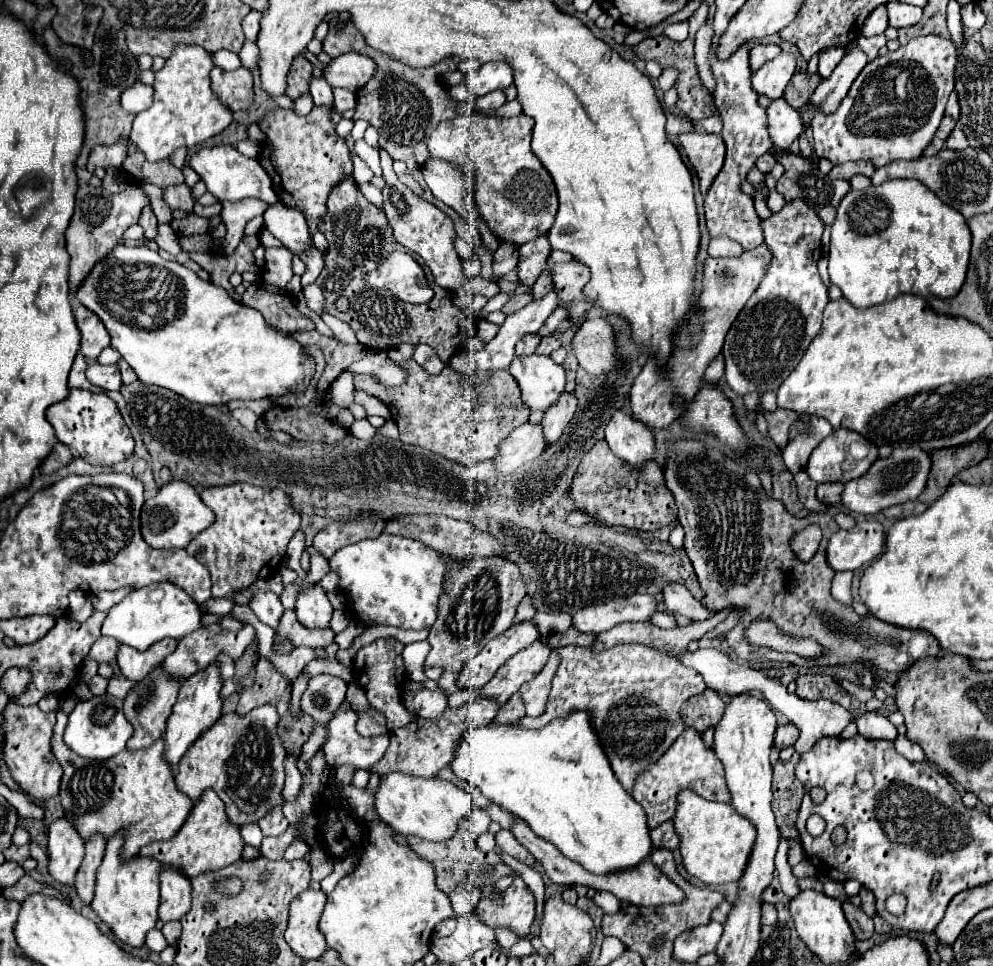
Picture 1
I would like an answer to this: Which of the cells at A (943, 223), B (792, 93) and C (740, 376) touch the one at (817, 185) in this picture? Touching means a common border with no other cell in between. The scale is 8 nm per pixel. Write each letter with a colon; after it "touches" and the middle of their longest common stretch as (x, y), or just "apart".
A: touches (839, 205)
B: apart
C: touches (810, 207)

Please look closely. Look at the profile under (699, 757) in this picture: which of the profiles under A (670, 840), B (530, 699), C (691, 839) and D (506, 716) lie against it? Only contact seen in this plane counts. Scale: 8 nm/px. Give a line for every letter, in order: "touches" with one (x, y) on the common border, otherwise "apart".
A: touches (661, 823)
B: apart
C: touches (699, 796)
D: apart

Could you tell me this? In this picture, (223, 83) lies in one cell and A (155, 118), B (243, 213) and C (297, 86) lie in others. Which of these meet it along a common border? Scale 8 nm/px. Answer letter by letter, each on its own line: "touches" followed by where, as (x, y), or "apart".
A: touches (216, 94)
B: apart
C: apart

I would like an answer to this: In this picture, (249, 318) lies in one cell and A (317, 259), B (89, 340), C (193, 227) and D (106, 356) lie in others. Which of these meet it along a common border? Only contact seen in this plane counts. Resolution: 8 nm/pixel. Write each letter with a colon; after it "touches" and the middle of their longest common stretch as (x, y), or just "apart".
A: apart
B: touches (99, 318)
C: apart
D: touches (116, 350)

